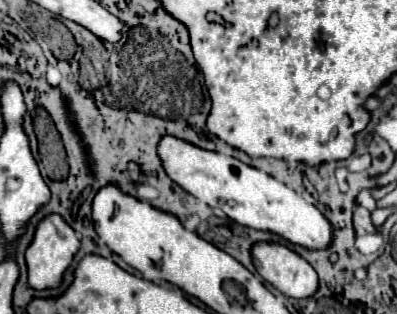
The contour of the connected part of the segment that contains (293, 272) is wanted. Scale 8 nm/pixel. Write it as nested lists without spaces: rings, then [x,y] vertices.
[[[259,242],[253,246],[253,264],[257,272],[281,294],[291,298],[311,298],[319,290],[319,276],[293,250],[281,244]]]

